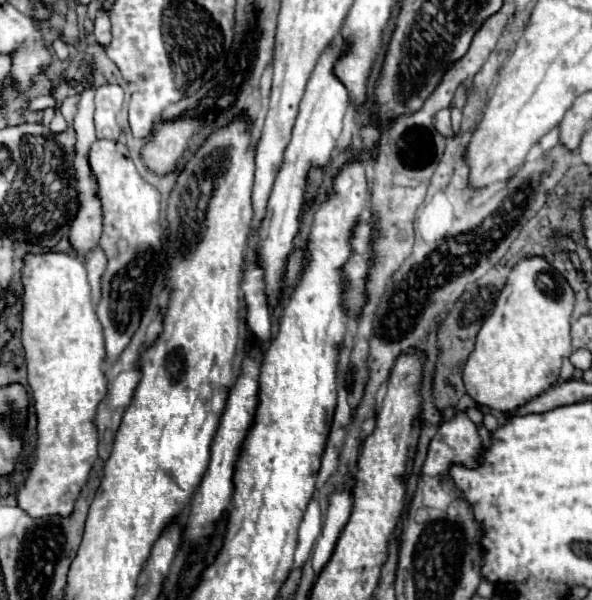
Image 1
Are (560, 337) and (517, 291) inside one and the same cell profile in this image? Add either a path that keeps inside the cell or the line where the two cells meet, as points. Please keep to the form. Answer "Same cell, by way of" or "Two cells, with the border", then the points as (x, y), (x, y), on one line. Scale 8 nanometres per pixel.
Same cell, by way of (536, 316)

